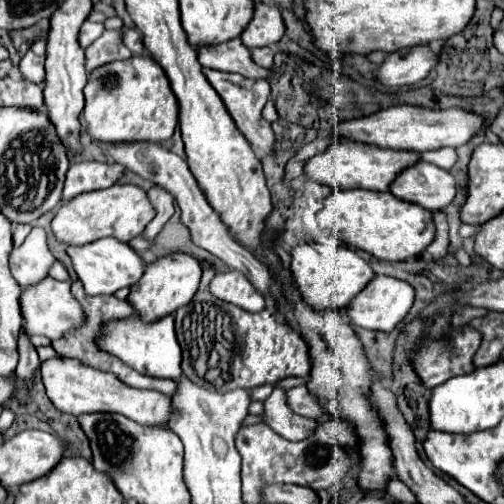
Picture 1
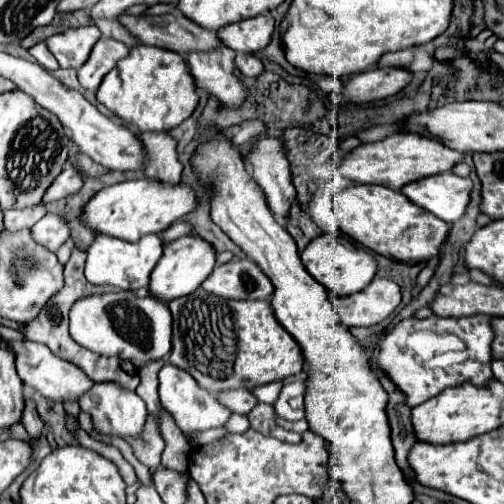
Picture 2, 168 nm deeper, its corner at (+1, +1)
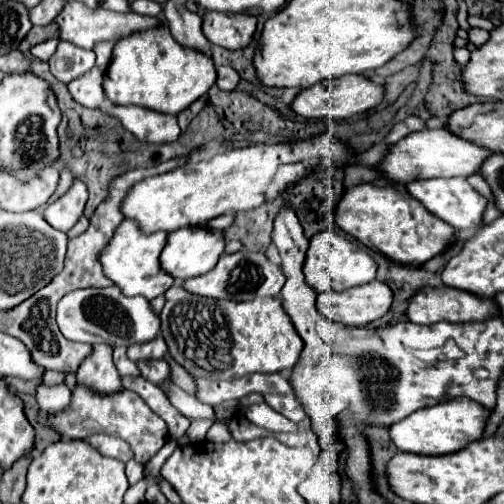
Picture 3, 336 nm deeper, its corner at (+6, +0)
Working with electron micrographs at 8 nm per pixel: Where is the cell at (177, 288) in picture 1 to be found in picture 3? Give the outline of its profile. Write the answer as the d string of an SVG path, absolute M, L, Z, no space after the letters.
M180 227L178 231L172 231L168 235L168 243L160 255L160 263L164 271L170 271L176 281L184 281L188 277L208 273L224 253L224 245L226 243L222 231L212 231L208 227Z

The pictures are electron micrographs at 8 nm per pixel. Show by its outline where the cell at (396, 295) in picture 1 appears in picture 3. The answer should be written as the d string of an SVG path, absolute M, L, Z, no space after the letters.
M382 281L352 287L342 293L318 293L318 311L334 323L348 327L364 327L380 319L392 303L392 291Z

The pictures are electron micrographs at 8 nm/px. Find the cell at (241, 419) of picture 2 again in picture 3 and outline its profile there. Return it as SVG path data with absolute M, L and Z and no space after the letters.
M214 423L208 431L208 441L212 441L212 443L226 443L230 439L232 437L228 435L228 427L224 427L224 423Z

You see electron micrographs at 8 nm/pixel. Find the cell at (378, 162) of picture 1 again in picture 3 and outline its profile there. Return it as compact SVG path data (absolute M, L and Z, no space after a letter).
M424 129L418 133L412 133L392 145L390 153L386 155L384 163L380 163L380 171L384 177L406 185L416 179L430 179L430 177L470 177L474 175L484 159L492 155L490 149L476 145L472 141L464 141L462 137L446 131L446 129Z

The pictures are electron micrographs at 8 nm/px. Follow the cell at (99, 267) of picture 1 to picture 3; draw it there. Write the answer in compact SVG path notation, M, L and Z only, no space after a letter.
M126 219L116 229L112 243L100 255L106 277L112 279L124 291L124 295L142 295L150 301L150 299L166 293L170 289L170 285L174 283L174 279L160 267L160 253L166 245L166 235L168 233L164 233L164 231L142 233L140 225L134 219Z

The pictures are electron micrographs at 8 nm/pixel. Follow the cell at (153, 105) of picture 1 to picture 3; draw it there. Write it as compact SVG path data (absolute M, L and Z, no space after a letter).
M158 25L120 39L104 75L104 93L114 105L140 105L152 111L178 115L216 81L212 55L180 45L168 25Z

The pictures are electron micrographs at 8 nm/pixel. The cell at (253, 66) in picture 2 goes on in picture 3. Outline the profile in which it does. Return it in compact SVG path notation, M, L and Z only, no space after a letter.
M218 67L218 79L216 79L218 89L232 91L238 85L238 81L240 81L240 77L232 67Z

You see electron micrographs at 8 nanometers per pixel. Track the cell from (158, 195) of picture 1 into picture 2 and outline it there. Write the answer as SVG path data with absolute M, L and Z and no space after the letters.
M141 134L145 142L145 152L149 154L149 164L145 166L145 178L153 178L167 184L177 184L181 180L181 162L177 158L175 140L169 134Z

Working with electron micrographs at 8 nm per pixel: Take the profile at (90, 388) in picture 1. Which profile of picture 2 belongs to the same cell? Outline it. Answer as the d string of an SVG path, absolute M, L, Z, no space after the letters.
M29 340L27 342L11 342L11 346L17 354L19 378L27 386L39 390L49 400L55 400L55 402L61 402L61 404L63 402L77 402L85 392L89 392L95 386L95 382L79 366L75 366L73 362L65 362L63 358L53 356L47 346L41 346L37 342L29 342Z

